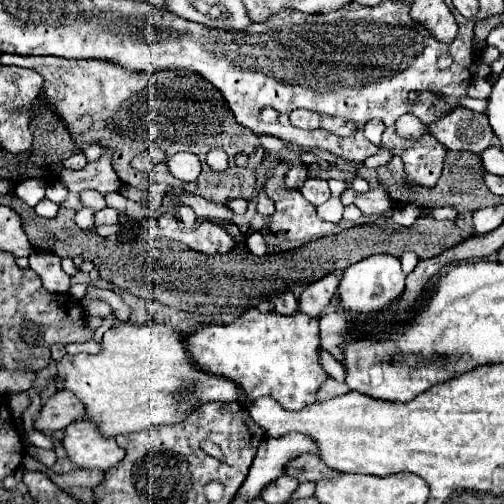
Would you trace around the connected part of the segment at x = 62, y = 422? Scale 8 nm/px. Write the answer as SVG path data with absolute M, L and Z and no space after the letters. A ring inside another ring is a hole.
M61 390L61 392L55 392L47 400L47 404L41 408L35 420L35 426L39 432L51 434L51 432L67 428L71 422L79 418L85 418L83 404L79 404L77 396L71 396L71 392Z

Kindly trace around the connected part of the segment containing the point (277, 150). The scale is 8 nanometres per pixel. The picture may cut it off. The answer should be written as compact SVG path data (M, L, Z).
M263 134L263 136L259 136L259 140L261 140L261 146L267 150L267 152L271 152L271 154L275 154L275 156L279 156L279 158L285 158L287 156L287 146L279 140L279 138L275 138L275 136L267 136L267 134Z

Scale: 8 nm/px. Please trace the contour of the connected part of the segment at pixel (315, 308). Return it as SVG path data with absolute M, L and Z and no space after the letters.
M331 272L321 280L309 284L299 298L299 312L305 312L309 316L319 316L333 298L333 294L337 292L339 280L341 280L341 272Z

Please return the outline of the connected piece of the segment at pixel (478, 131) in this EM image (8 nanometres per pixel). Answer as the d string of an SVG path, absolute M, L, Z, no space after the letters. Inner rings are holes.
M455 108L443 118L431 122L429 132L447 150L469 150L475 154L489 148L495 138L487 116L465 108Z

